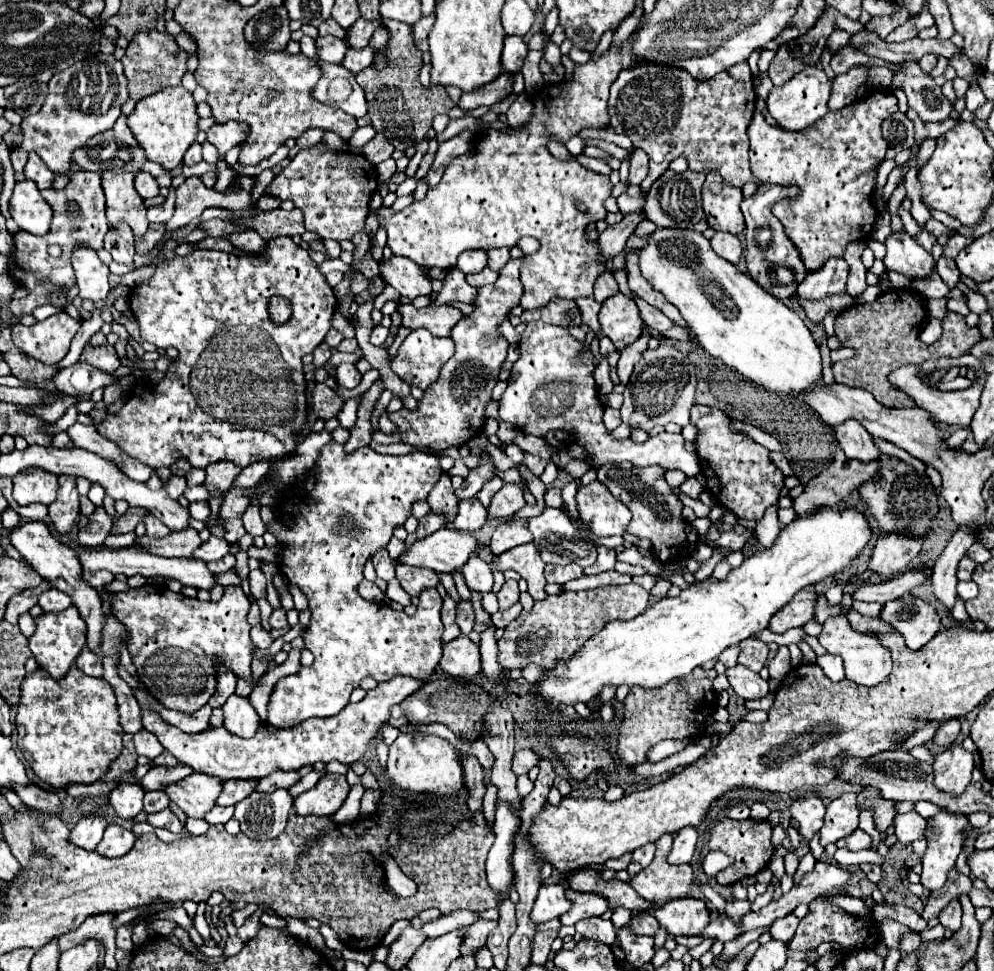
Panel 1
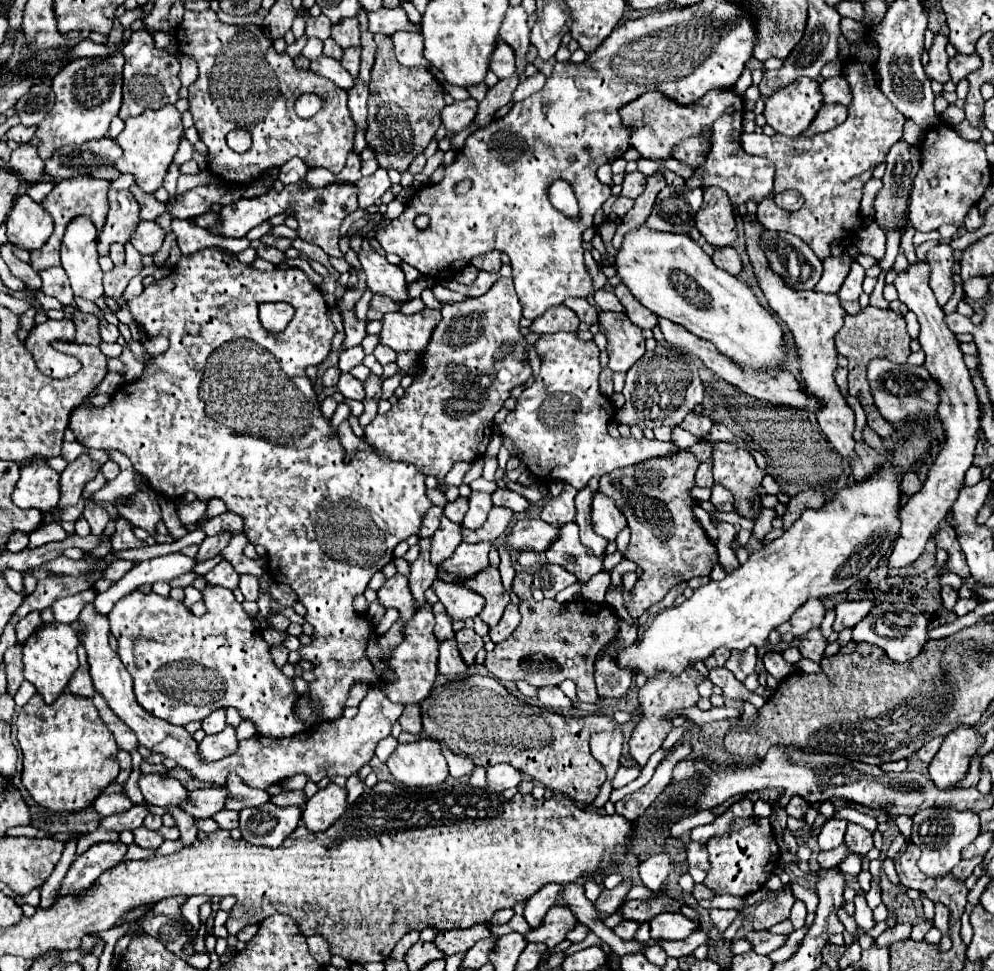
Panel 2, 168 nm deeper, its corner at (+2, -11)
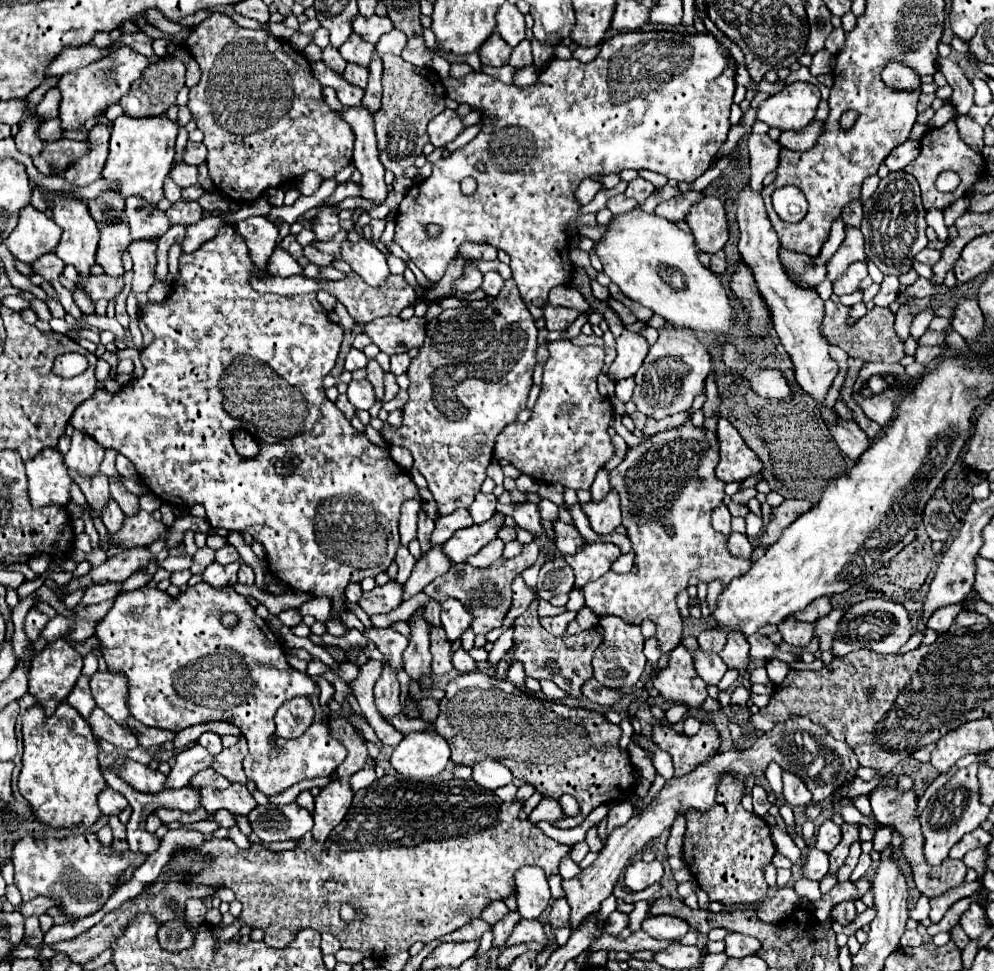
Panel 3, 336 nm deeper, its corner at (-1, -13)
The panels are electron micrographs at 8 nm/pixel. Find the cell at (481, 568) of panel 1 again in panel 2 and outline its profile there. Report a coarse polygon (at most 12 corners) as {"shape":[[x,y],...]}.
{"shape":[[434,580],[432,590],[454,620],[474,618],[482,596]]}

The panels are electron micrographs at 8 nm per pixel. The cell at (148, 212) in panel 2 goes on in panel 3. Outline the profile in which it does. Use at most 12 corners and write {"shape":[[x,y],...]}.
{"shape":[[139,196],[125,204],[131,240],[157,240],[171,228],[165,212]]}

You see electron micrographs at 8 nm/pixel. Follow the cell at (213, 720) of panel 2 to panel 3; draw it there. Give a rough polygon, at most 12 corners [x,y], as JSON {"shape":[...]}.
{"shape":[[213,732],[201,734],[197,744],[213,756],[223,750],[221,738]]}

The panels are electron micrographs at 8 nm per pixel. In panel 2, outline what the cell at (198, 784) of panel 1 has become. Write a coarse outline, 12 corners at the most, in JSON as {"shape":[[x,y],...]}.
{"shape":[[158,774],[140,778],[144,800],[162,808],[180,808],[188,790]]}

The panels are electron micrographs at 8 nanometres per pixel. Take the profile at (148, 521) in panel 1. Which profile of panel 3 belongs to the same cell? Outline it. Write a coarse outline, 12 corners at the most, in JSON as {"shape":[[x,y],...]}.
{"shape":[[111,478],[111,498],[123,514],[139,510],[139,498],[125,490],[121,478]]}

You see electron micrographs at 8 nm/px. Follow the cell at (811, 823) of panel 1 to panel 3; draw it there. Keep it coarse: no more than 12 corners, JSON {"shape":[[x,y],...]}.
{"shape":[[783,772],[783,798],[807,806],[811,792],[799,776]]}

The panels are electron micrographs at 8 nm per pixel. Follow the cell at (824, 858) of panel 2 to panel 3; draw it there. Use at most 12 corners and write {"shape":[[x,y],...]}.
{"shape":[[811,848],[803,860],[801,874],[821,880],[829,872],[825,852]]}

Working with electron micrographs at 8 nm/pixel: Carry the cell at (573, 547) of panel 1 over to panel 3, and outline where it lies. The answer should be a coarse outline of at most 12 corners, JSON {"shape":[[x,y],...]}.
{"shape":[[585,544],[565,556],[575,588],[601,578],[621,556],[615,544]]}

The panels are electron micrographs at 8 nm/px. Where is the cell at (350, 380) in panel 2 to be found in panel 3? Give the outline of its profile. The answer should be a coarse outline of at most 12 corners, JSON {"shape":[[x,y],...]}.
{"shape":[[351,380],[347,396],[359,410],[377,402],[369,380]]}

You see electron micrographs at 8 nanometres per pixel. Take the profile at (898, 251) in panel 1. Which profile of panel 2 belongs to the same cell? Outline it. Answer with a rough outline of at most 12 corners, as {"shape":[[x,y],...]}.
{"shape":[[914,262],[894,286],[920,322],[924,368],[942,386],[944,444],[900,510],[888,568],[924,552],[964,488],[978,398],[956,334]]}

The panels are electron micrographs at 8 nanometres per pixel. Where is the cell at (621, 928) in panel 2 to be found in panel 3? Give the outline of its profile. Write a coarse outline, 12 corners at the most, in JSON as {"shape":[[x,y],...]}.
{"shape":[[615,910],[605,922],[607,934],[629,926],[629,916]]}

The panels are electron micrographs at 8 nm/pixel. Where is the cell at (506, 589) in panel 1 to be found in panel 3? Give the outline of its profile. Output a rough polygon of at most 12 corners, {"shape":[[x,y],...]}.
{"shape":[[535,542],[487,568],[453,564],[423,592],[459,600],[475,634],[503,624],[511,582],[539,556]]}

